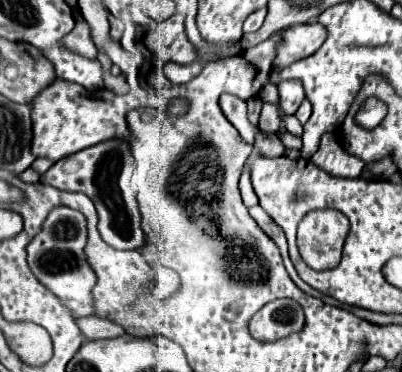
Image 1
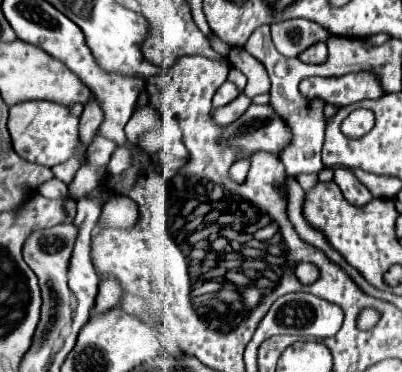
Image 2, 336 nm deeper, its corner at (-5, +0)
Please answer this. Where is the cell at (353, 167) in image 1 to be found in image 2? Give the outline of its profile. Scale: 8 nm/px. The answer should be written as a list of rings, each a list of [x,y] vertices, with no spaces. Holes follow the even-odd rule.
[[[336,170],[334,172],[334,182],[342,188],[342,194],[354,206],[364,206],[366,202],[372,200],[370,190],[364,184],[360,184],[356,180],[356,176],[352,172],[348,172],[348,170]]]

